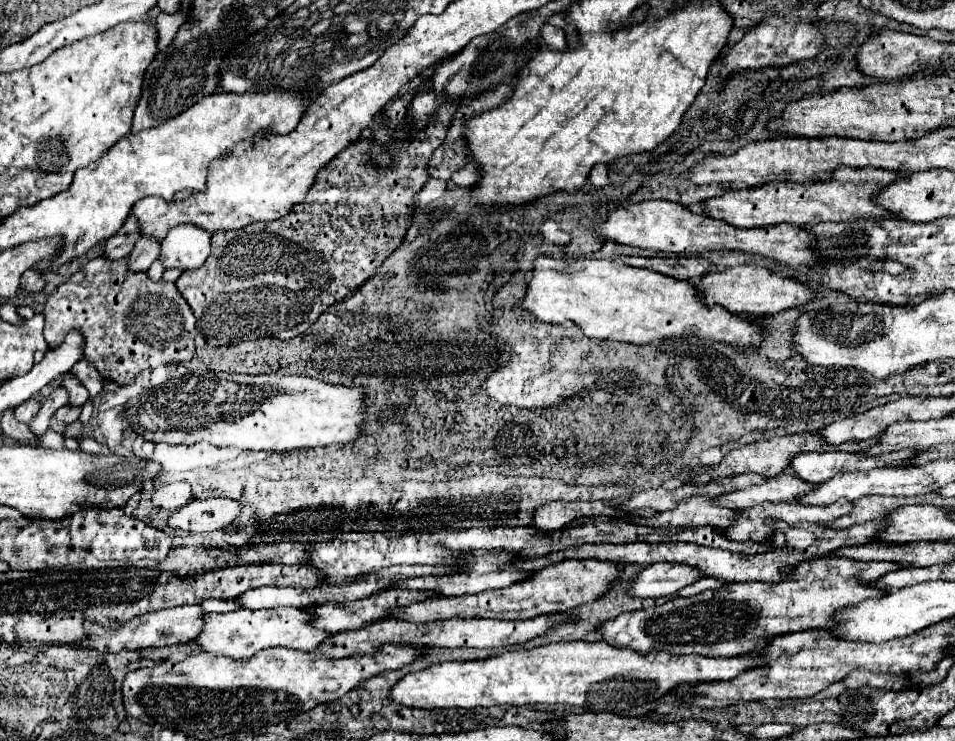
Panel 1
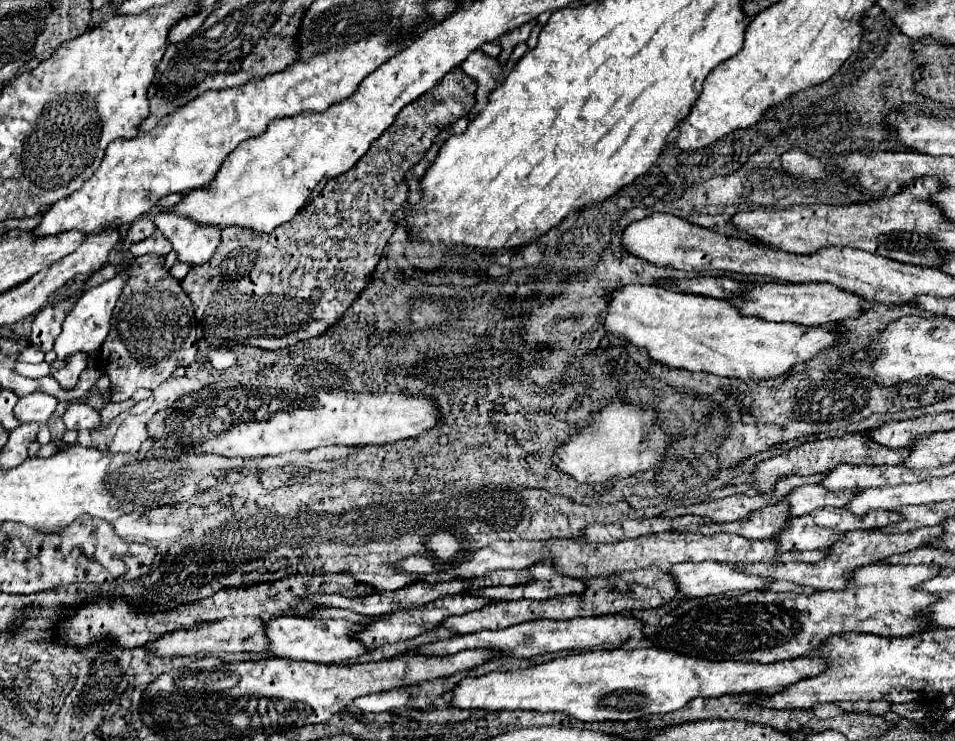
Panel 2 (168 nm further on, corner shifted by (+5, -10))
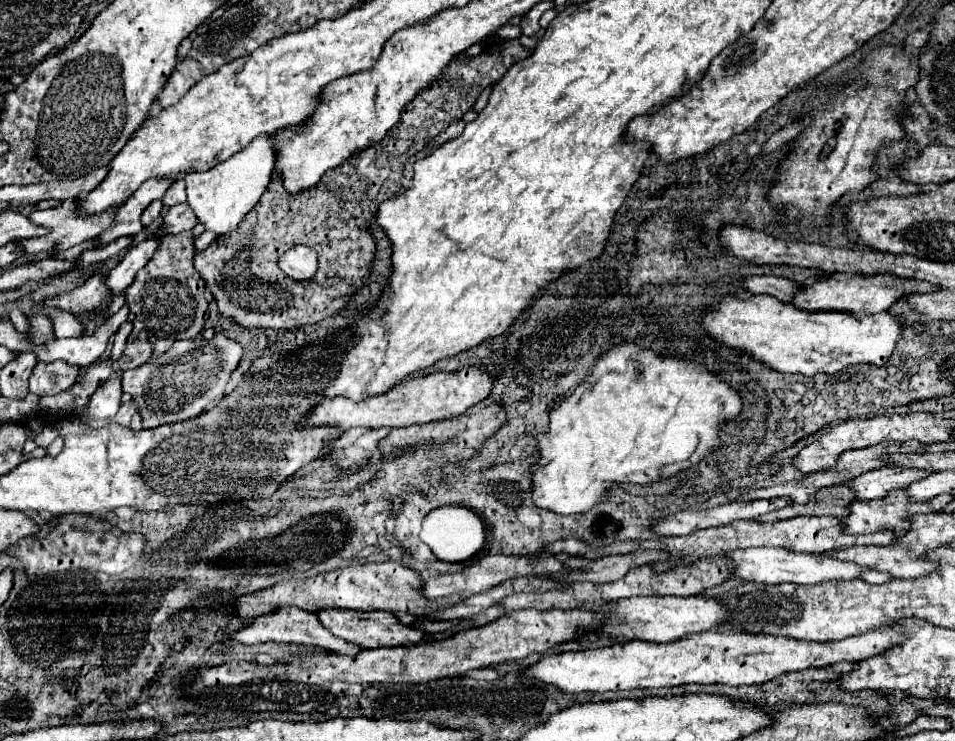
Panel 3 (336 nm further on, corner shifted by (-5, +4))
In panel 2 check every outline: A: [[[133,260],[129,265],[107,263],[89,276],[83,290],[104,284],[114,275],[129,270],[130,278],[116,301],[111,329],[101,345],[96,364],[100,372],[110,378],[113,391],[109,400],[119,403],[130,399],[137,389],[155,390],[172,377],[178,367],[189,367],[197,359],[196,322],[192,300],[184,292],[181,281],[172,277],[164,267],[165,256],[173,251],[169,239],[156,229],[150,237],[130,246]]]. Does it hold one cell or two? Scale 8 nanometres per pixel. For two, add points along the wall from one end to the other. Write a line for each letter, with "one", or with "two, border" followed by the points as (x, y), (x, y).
A: two, border (164, 256), (147, 253), (133, 258)

